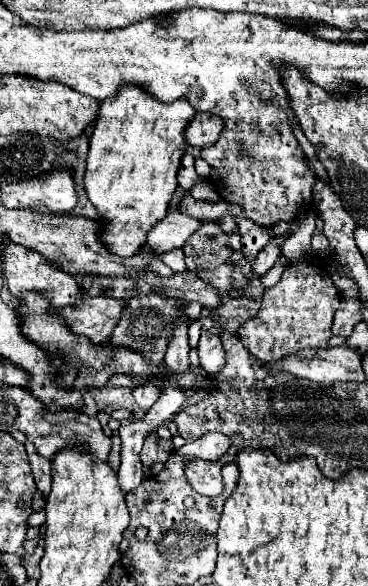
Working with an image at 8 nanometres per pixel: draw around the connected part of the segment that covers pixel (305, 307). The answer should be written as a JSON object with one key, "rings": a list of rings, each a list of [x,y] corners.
{"rings":[[[311,259],[311,263],[291,263],[283,271],[281,281],[265,291],[257,317],[239,327],[239,337],[249,353],[261,357],[263,363],[283,361],[285,357],[291,357],[303,349],[327,349],[329,339],[333,337],[331,323],[339,301],[341,295],[337,293],[331,275],[321,261]]]}

